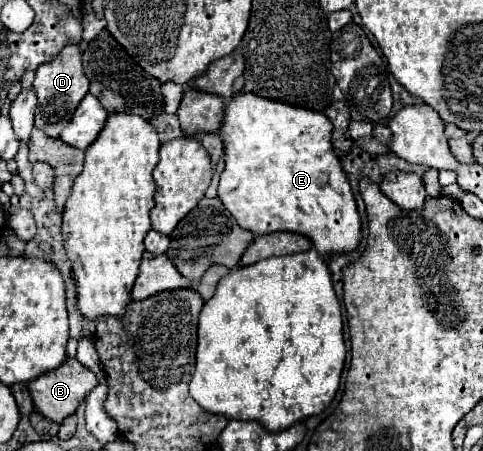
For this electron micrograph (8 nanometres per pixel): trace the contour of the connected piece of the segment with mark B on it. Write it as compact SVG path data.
M66 359L58 369L54 371L48 371L40 377L36 377L34 381L28 383L28 391L30 391L30 397L34 401L34 407L50 421L54 423L62 423L62 419L66 419L68 415L72 415L78 405L82 403L82 399L96 387L98 379L96 375L86 369L80 361L76 359Z

